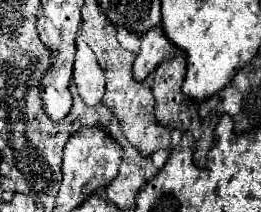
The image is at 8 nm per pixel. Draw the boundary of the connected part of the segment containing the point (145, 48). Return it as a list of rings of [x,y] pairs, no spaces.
[[[156,26],[156,28],[150,28],[148,32],[144,32],[144,36],[140,38],[142,40],[142,46],[140,46],[140,52],[134,60],[134,76],[136,80],[144,80],[162,60],[168,60],[168,58],[174,58],[180,50],[178,46],[174,46],[162,26]]]

